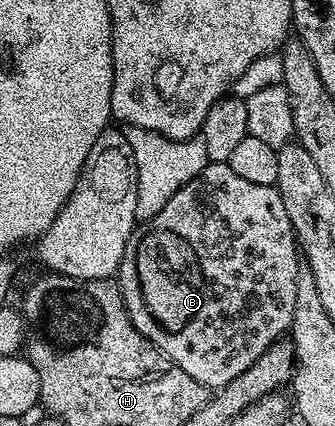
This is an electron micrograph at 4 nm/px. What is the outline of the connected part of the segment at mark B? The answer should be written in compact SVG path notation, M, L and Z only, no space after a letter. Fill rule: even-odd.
M212 162L196 178L189 180L189 184L173 192L165 208L149 219L146 226L144 234L139 228L131 233L117 271L117 285L123 293L129 320L133 328L137 328L137 332L148 338L161 353L169 356L181 372L193 376L193 380L205 387L221 388L229 384L229 380L241 376L249 364L241 364L241 358L235 358L237 350L231 338L223 338L229 332L223 332L221 328L223 316L219 302L225 302L229 287L226 281L214 282L214 278L221 277L223 273L226 275L241 258L248 258L251 248L267 248L267 291L275 292L278 286L287 292L294 291L300 259L289 212L285 212L285 204L275 186L241 180L241 176L237 176L226 162Z

